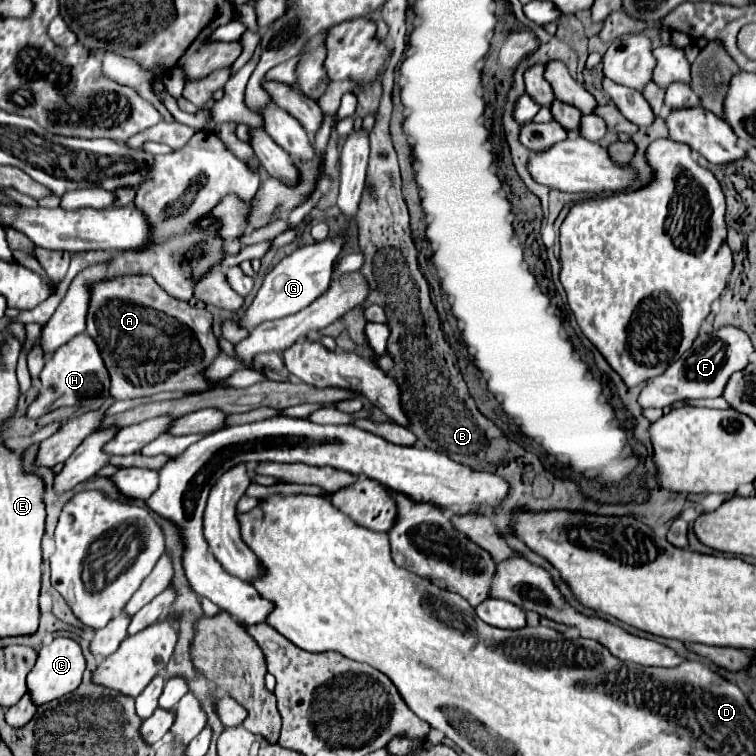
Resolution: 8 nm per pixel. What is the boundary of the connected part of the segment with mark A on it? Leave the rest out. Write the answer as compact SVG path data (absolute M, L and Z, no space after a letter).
M126 275L92 285L86 333L98 343L104 363L108 365L112 379L110 393L114 399L150 397L160 391L206 391L208 381L200 373L220 353L218 341L212 335L212 315L206 309L198 309L196 315L196 307L188 301L172 299L150 275Z

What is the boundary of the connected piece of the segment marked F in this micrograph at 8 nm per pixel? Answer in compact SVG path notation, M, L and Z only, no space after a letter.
M722 327L710 335L698 335L694 345L672 363L664 375L654 377L642 389L638 403L640 407L660 407L680 401L680 399L704 399L704 397L720 397L728 377L734 371L740 371L748 365L750 355L754 353L750 337L738 327Z

